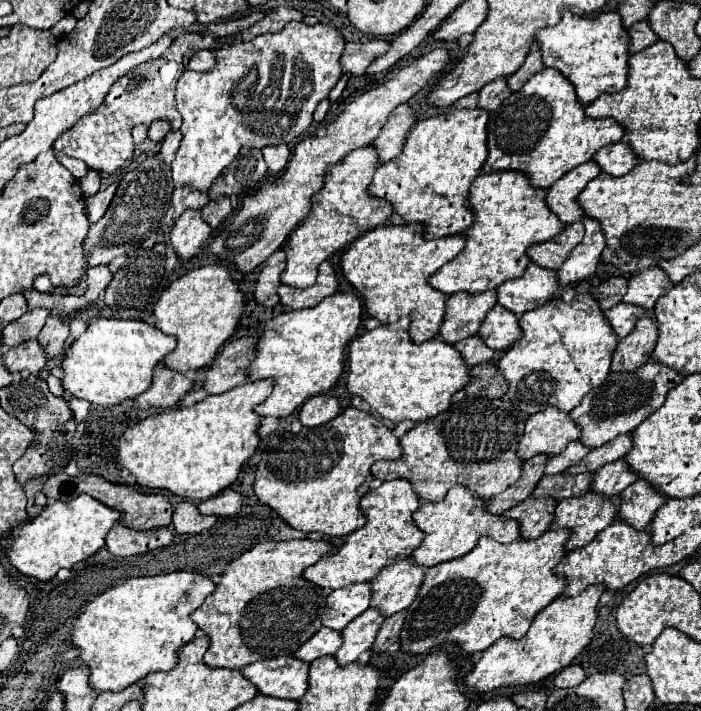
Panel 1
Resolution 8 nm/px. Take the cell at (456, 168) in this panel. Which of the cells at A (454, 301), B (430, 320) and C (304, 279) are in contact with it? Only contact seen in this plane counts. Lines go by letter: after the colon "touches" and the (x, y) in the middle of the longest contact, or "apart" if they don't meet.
A: apart
B: touches (433, 237)
C: touches (379, 196)

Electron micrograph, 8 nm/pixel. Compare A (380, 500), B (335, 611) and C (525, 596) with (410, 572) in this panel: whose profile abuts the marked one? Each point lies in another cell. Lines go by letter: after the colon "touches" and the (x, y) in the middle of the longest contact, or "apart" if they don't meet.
A: touches (389, 565)
B: touches (371, 595)
C: touches (418, 588)

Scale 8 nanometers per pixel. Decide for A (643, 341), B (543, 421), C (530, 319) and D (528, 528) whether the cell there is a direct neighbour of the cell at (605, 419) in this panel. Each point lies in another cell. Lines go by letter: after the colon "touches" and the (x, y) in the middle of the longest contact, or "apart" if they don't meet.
A: touches (630, 370)
B: touches (576, 423)
C: touches (591, 390)
D: apart

